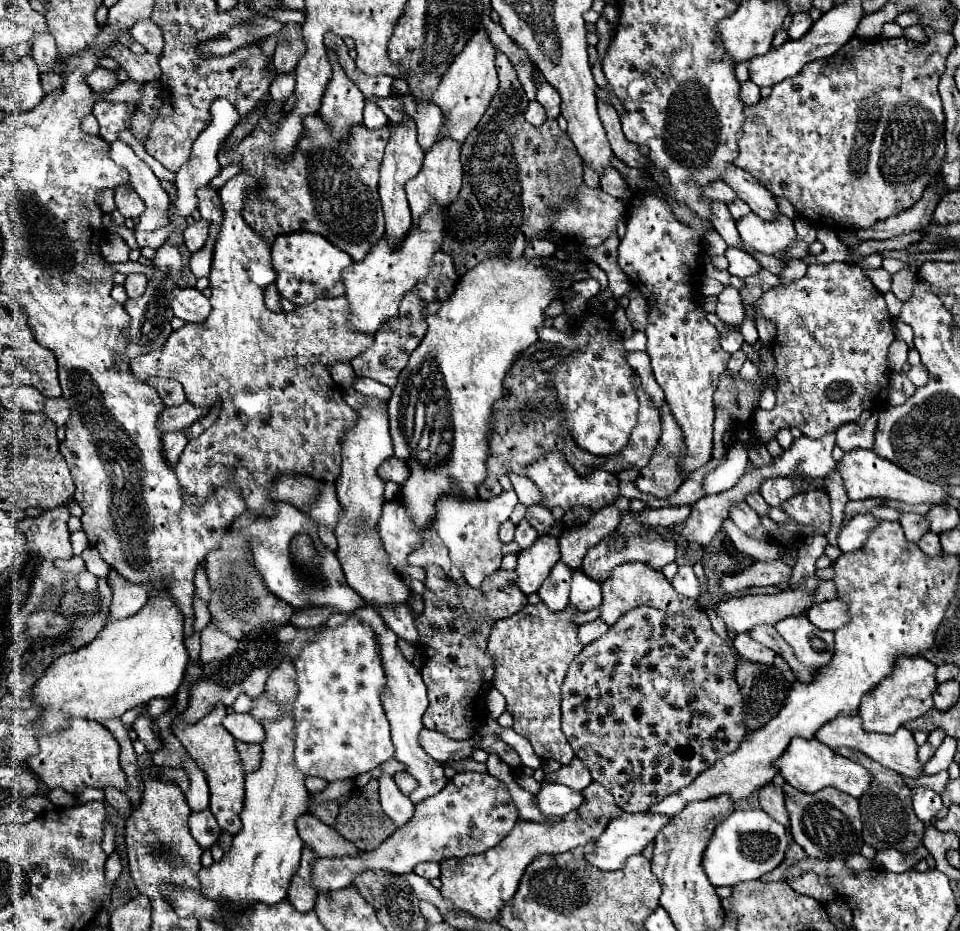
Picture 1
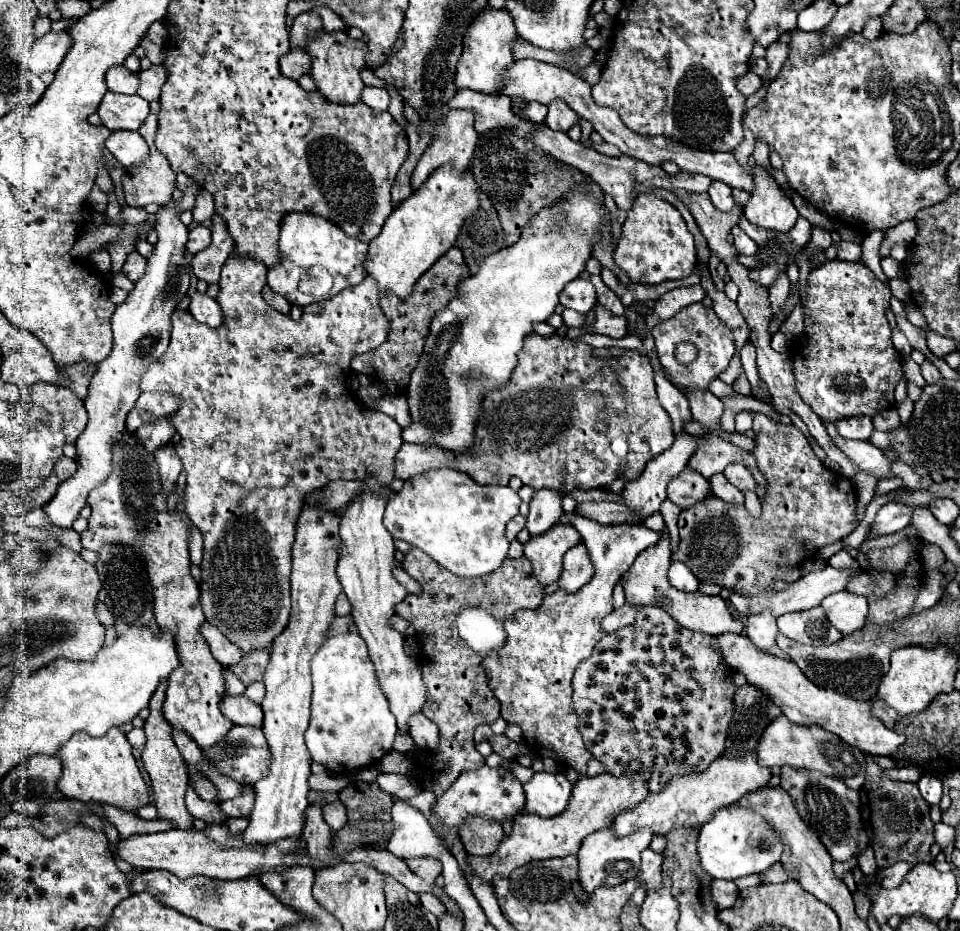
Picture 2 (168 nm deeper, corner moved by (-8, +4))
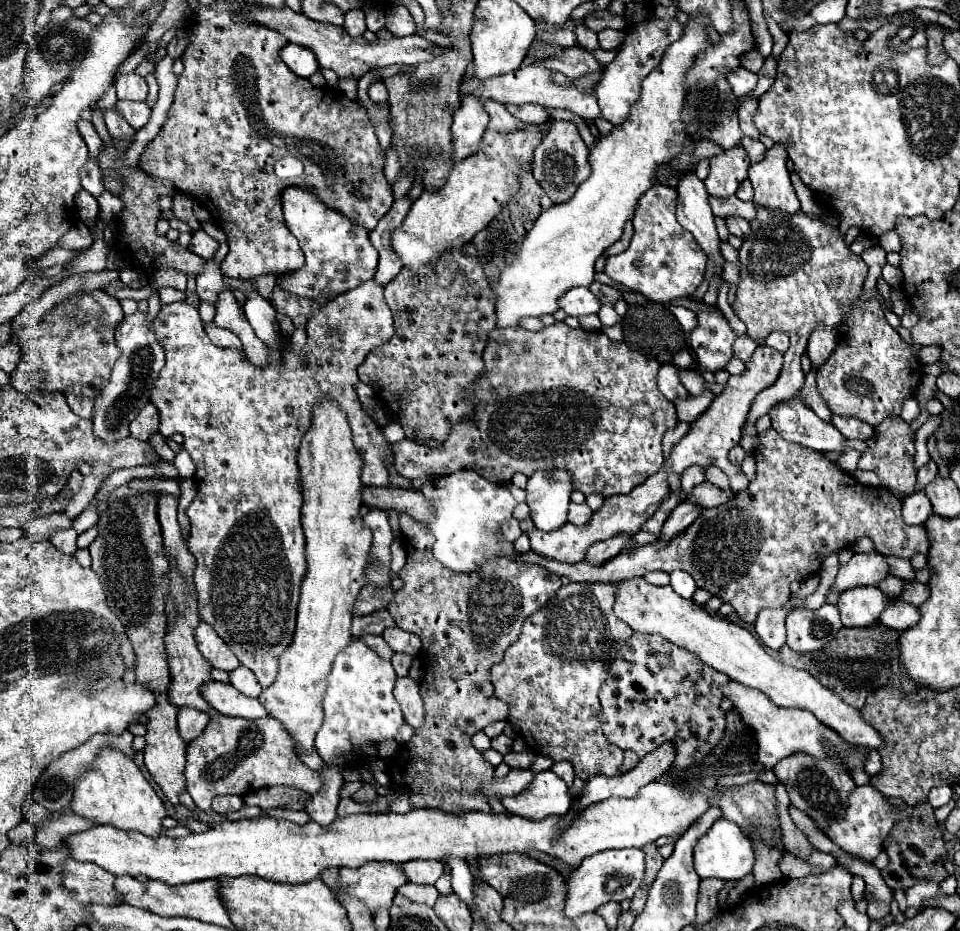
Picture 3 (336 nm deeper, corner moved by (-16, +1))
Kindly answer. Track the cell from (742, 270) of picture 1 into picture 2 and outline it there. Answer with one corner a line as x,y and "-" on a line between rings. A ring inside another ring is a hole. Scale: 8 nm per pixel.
734,226
734,228
732,228
732,236
734,236
734,246
736,246
738,254
744,254
744,256
756,254
758,244
756,244
744,230
740,230
738,226

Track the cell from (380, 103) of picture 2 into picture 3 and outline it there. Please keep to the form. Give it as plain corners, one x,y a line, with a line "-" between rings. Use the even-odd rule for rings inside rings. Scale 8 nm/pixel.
382,81
372,83
370,89
368,89
368,97
370,97
374,103
386,103
386,101
388,101
388,91
386,91
384,83
382,83

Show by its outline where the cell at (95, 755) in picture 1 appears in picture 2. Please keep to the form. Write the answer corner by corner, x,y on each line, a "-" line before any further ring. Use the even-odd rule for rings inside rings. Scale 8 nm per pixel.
118,728
108,730
100,738
92,738
86,732
78,732
60,748
56,756
60,756
64,764
62,778
58,780
58,790
66,798
80,802
112,804
126,812
134,812
138,806
146,806
150,802
146,782
138,770
136,758
132,756
132,746

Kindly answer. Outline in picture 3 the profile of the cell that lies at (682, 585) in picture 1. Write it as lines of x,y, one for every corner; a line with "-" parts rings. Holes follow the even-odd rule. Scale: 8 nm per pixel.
672,571
670,573
670,585
672,585
672,589
680,595
680,597
684,597
684,599
692,599
692,595
694,595
694,591
698,589
696,587
696,583
694,583
694,579
692,579
692,575
690,573
684,573
684,571

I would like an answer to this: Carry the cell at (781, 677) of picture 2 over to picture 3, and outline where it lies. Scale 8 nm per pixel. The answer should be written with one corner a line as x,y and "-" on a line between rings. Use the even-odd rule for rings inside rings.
642,577
620,581
614,613
634,631
660,633
666,641
696,653
706,665
726,673
732,681
762,691
778,707
796,707
814,713
820,723
840,733
840,737
852,745
860,745
866,749
882,749
886,745
884,735
880,735
868,721
864,721
858,709
844,703
840,695
826,689
808,671
784,665
782,661
774,659
772,655
766,653
766,649
756,641
756,637
750,631
746,631
736,623
708,615
706,611
696,607
694,601
676,595
670,585
656,587
646,583

